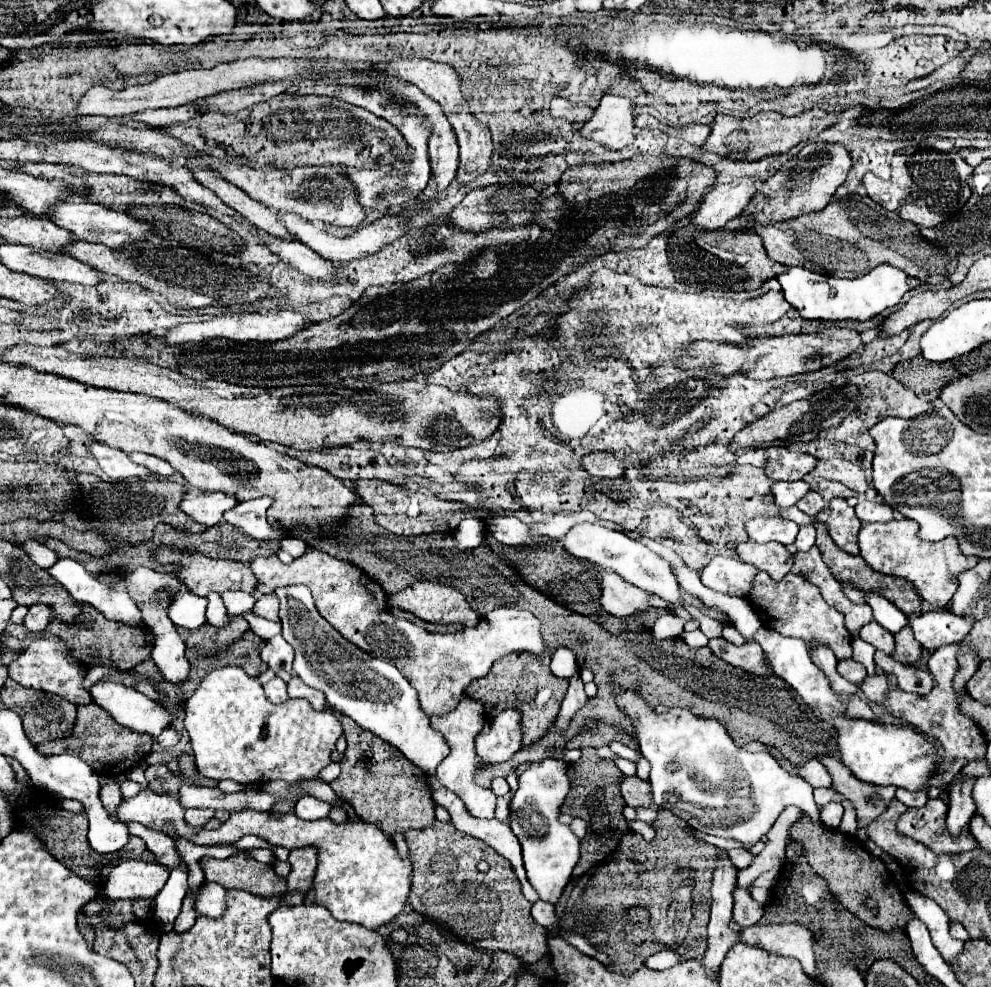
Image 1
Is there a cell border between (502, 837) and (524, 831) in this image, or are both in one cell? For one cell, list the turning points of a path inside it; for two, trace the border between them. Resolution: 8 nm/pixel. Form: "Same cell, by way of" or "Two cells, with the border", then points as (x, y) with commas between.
Two cells, with the border (508, 822), (514, 836), (520, 842), (527, 877), (534, 890), (539, 894), (539, 899)

